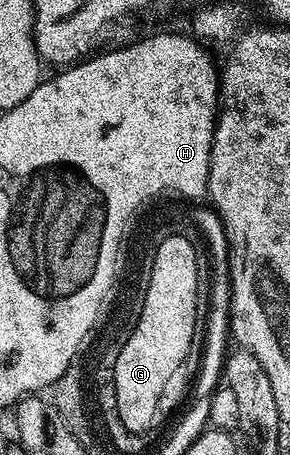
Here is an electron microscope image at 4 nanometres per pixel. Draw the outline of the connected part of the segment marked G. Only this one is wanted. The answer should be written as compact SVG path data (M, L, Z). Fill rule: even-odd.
M179 233L166 239L157 240L152 251L152 260L156 265L156 277L150 283L150 299L142 315L142 324L136 327L134 339L128 341L126 351L119 358L119 408L120 415L127 418L128 425L137 428L149 426L150 419L156 417L156 409L162 406L162 400L168 388L175 382L176 376L183 370L190 333L195 330L197 311L197 265L196 251L184 234Z

